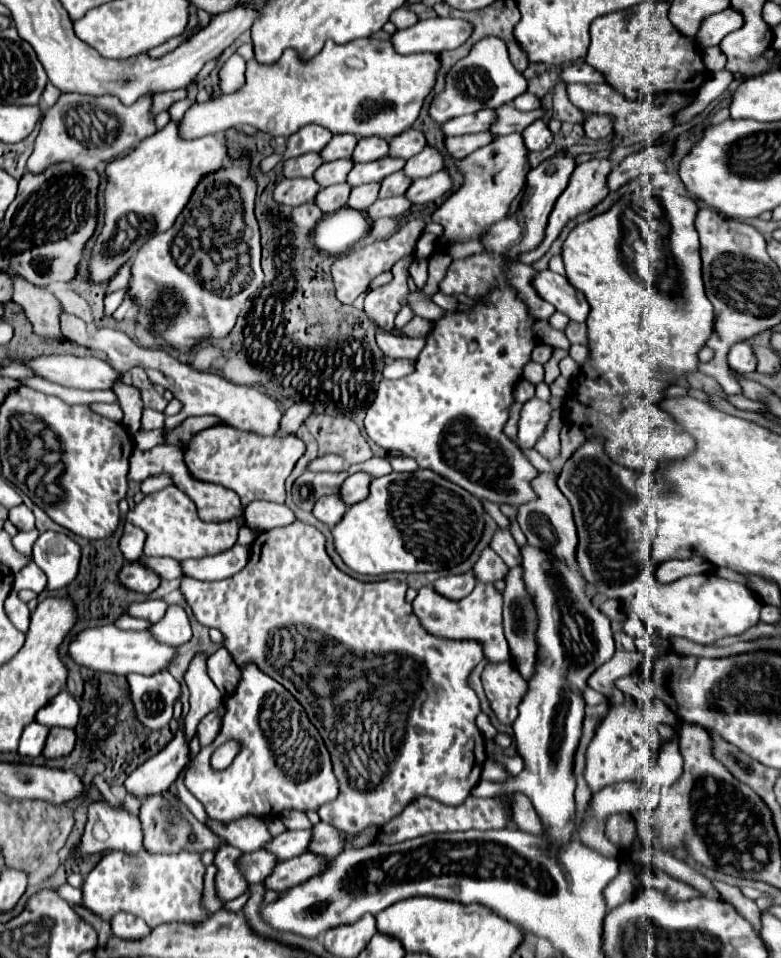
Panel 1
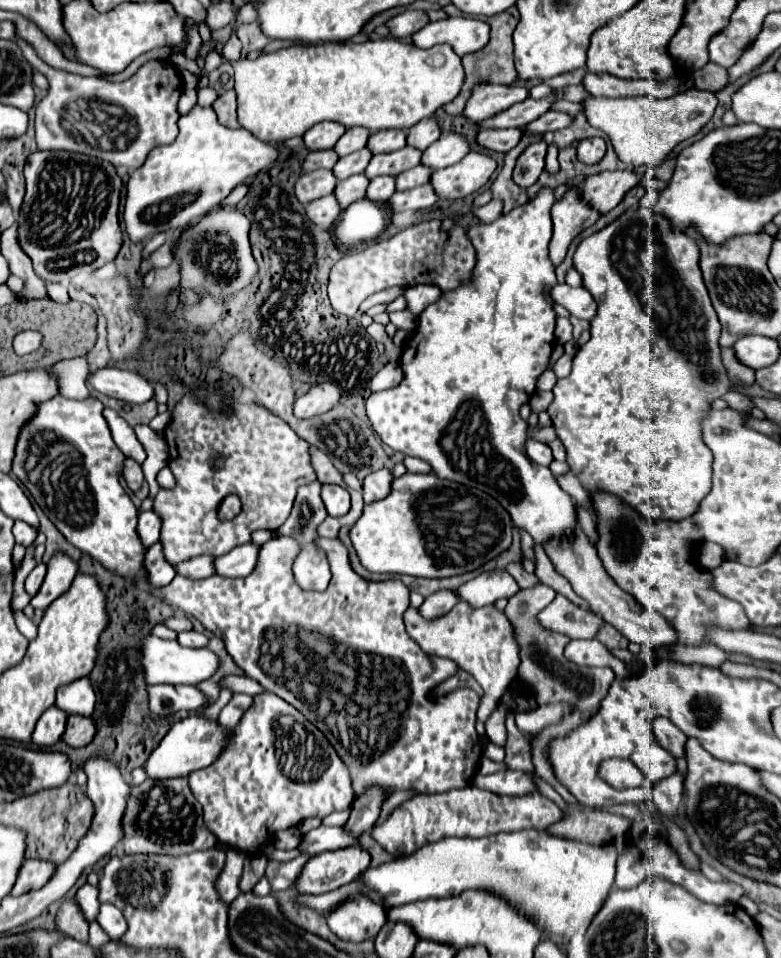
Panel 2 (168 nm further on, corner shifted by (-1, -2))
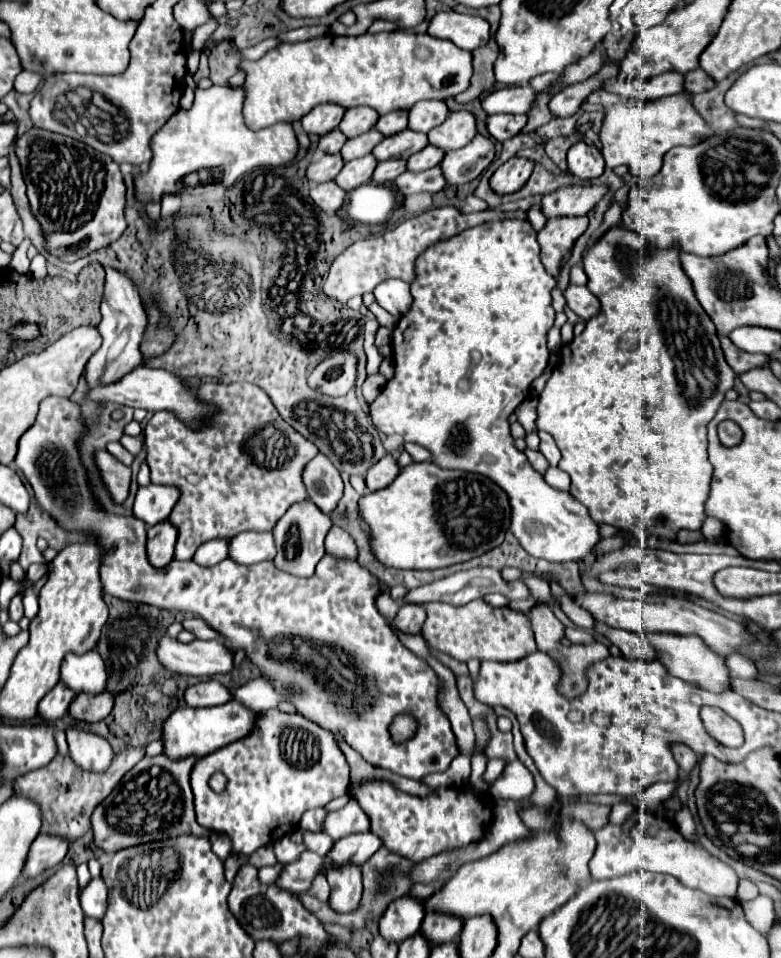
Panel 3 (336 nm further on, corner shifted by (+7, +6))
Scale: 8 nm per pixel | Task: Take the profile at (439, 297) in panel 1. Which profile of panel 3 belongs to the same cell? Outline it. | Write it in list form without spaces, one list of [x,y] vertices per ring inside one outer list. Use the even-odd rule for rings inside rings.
[[[400,280],[382,282],[380,286],[376,286],[374,296],[376,296],[376,302],[396,318],[402,318],[406,310],[412,306],[410,284]]]

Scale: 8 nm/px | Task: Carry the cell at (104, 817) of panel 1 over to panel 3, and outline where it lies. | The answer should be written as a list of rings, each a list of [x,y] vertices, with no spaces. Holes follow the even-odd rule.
[[[68,728],[66,738],[70,746],[70,758],[74,760],[78,768],[86,772],[102,774],[112,764],[114,750],[102,736],[76,730],[76,728]]]

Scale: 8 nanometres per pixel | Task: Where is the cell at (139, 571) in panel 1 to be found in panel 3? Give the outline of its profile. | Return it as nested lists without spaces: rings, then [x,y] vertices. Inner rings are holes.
[[[160,522],[148,528],[148,560],[152,566],[164,568],[168,562],[172,562],[176,536],[178,532],[174,526],[170,526],[170,522]]]

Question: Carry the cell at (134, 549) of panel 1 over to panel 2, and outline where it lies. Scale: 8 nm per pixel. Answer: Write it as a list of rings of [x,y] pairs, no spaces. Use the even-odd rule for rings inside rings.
[[[154,510],[142,512],[138,516],[138,534],[146,548],[160,540],[160,516]]]

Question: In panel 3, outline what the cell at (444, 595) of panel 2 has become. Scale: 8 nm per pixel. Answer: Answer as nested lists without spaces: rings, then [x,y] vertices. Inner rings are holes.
[[[402,604],[400,612],[394,620],[394,626],[404,632],[410,632],[410,634],[420,634],[424,622],[426,622],[426,606],[424,604]]]

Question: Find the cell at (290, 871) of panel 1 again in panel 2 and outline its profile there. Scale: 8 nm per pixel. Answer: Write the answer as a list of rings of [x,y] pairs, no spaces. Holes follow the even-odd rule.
[[[360,846],[324,852],[304,866],[296,882],[300,894],[324,894],[356,880],[370,866],[370,852]]]

